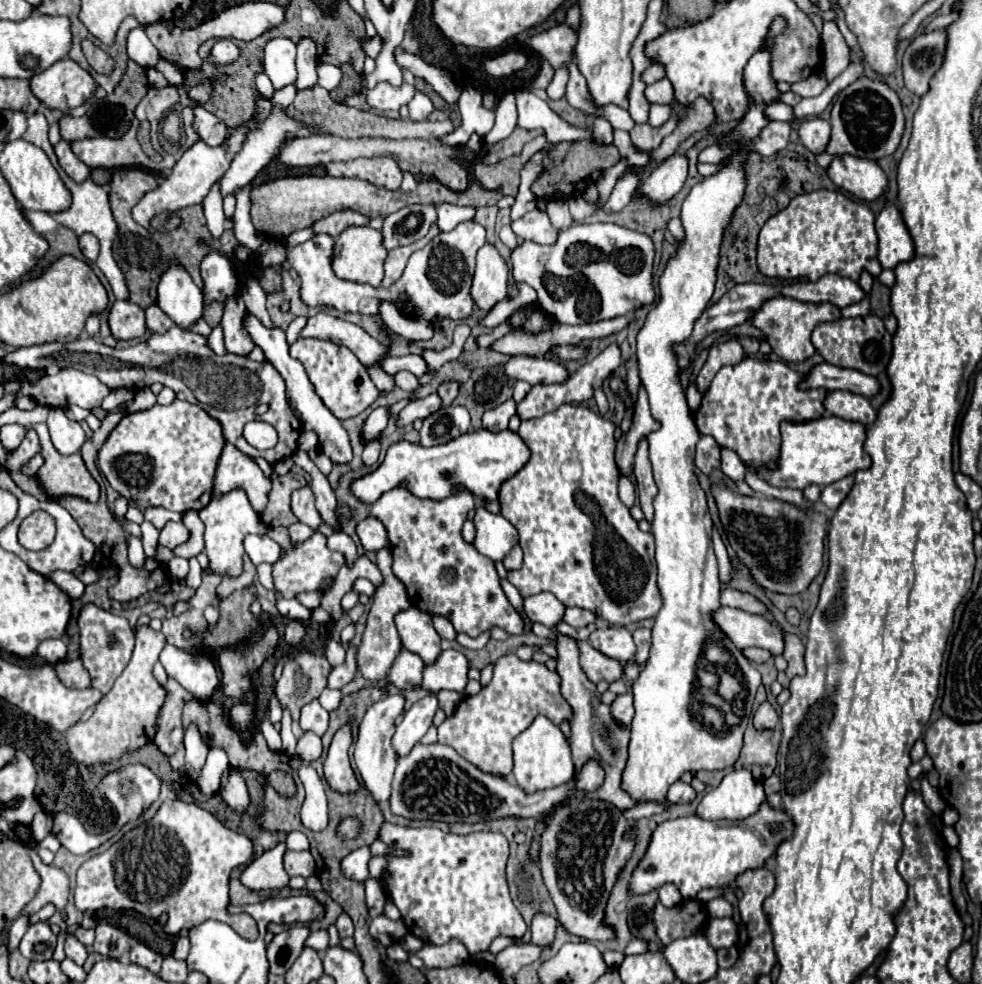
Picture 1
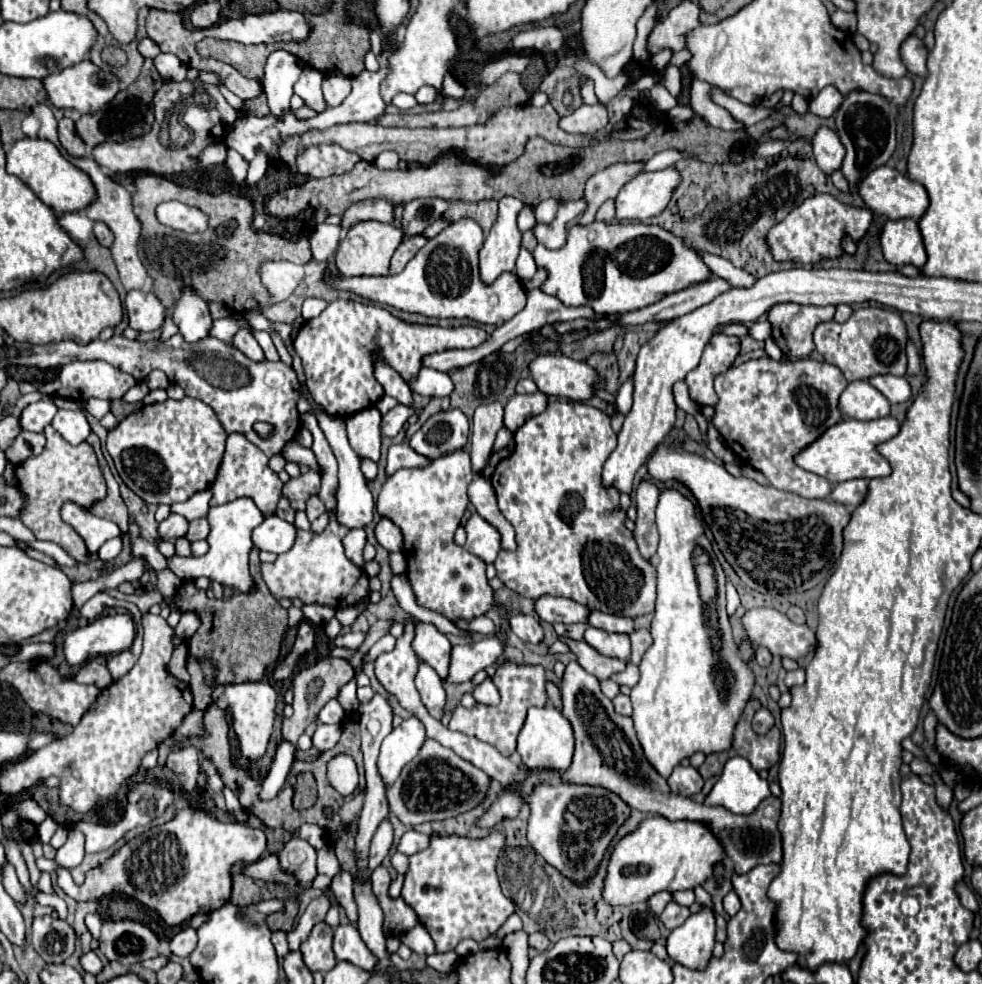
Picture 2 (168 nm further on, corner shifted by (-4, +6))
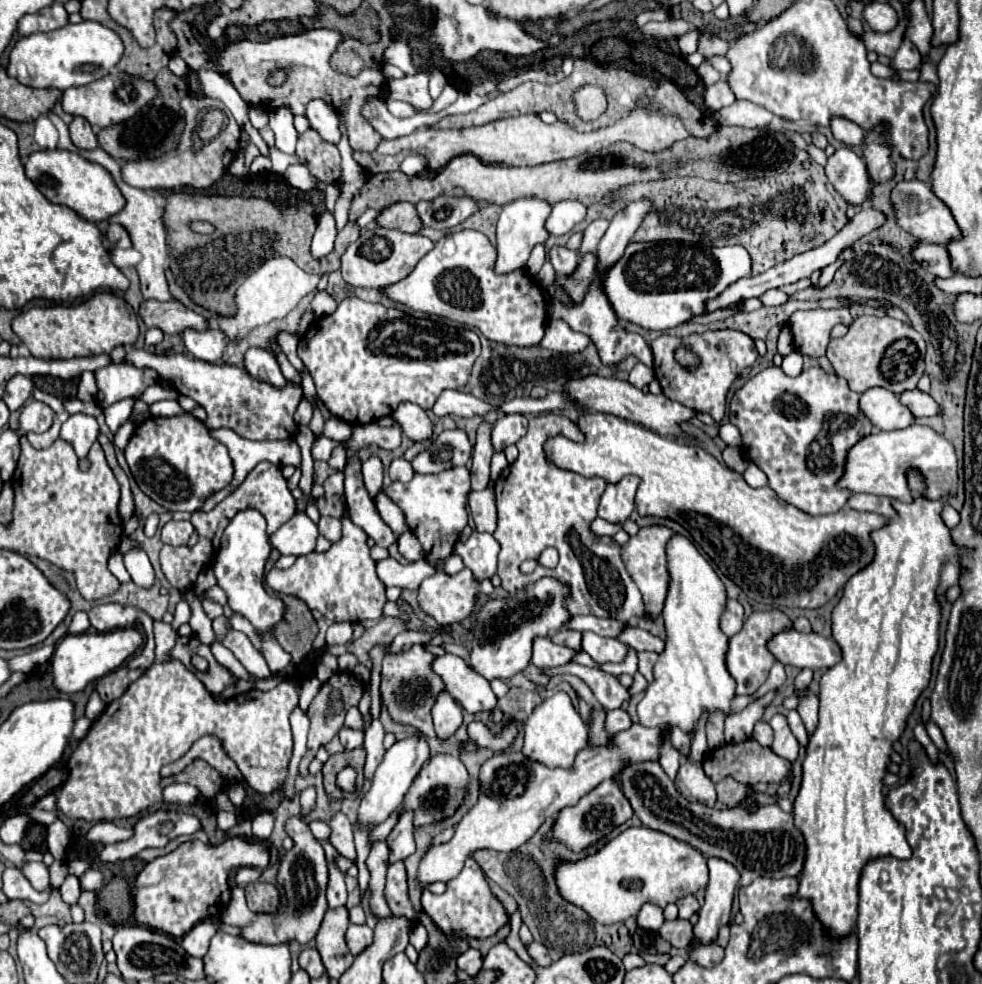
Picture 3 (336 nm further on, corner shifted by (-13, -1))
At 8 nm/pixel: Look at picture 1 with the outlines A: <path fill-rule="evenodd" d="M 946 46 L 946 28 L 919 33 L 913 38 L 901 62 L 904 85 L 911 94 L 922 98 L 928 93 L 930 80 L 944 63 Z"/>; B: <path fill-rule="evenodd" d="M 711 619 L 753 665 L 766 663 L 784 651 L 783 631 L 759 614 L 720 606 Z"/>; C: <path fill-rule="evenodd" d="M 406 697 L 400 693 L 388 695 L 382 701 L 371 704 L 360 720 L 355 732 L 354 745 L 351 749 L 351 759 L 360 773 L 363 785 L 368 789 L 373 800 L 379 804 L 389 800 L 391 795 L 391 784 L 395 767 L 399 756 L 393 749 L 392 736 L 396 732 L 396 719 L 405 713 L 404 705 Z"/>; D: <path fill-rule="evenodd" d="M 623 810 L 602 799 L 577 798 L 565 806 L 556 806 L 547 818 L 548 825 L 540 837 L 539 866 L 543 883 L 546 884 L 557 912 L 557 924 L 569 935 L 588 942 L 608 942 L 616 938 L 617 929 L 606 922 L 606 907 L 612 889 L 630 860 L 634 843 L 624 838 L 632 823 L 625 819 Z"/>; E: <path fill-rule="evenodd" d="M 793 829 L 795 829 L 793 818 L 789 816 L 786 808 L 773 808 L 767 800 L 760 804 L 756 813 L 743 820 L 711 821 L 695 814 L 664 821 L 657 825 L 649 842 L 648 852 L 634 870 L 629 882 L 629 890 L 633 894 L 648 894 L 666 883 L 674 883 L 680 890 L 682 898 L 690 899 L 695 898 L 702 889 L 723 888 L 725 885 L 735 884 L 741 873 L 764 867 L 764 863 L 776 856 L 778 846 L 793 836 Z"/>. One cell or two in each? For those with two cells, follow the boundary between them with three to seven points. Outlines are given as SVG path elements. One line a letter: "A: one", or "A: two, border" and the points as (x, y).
A: one
B: two, border (740, 649), (747, 646), (759, 646), (772, 656)
C: one
D: one
E: one

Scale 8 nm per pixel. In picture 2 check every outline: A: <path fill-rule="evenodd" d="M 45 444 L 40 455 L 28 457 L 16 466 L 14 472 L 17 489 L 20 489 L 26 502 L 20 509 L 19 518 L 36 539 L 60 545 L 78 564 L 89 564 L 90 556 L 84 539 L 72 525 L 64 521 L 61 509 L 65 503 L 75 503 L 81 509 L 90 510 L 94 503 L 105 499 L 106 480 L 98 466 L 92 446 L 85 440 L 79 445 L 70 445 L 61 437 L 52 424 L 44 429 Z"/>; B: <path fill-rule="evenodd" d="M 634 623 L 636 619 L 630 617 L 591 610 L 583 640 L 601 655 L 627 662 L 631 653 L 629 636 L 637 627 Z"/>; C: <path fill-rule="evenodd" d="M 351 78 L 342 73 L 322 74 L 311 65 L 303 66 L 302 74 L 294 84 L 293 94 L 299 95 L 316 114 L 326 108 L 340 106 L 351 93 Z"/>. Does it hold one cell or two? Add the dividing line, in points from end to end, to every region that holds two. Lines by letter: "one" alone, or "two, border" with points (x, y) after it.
A: one
B: two, border (589, 626), (596, 626), (608, 632), (623, 632), (629, 635)
C: two, border (325, 74), (320, 87), (327, 107)

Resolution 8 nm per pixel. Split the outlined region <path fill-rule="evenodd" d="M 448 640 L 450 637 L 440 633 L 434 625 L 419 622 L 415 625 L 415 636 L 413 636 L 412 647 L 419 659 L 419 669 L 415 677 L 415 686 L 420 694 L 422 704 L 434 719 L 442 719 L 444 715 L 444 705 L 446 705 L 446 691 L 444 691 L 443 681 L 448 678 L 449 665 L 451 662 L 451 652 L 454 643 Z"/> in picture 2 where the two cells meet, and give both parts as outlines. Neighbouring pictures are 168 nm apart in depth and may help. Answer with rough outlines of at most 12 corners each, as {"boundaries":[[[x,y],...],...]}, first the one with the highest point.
{"boundaries":[[[415,625],[412,647],[440,679],[454,643],[434,625]],[[419,662],[415,686],[434,719],[446,705],[443,679]]]}

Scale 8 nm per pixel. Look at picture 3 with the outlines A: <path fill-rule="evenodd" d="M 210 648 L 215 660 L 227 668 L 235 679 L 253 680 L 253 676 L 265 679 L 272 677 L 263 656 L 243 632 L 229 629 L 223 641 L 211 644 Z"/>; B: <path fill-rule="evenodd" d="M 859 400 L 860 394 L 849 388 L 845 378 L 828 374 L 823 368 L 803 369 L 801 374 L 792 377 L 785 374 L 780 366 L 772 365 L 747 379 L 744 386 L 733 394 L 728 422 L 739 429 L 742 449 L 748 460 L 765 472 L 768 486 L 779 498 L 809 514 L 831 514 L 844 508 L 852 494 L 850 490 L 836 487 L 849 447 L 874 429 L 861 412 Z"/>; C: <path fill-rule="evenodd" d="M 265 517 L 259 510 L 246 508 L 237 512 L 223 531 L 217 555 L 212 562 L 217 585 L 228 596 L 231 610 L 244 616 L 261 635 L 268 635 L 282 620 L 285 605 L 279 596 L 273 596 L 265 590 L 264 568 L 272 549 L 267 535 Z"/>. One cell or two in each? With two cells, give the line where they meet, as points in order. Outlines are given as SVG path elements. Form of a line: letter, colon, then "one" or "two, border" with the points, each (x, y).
A: two, border (219, 643), (222, 643), (252, 676)
B: one
C: one

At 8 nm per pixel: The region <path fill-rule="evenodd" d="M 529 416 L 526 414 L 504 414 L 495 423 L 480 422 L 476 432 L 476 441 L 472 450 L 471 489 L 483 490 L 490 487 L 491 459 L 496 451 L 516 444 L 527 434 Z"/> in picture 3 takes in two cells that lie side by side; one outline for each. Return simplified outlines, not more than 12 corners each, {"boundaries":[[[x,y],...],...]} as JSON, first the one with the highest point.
{"boundaries":[[[504,414],[494,423],[494,450],[503,451],[527,434],[529,416]],[[480,422],[470,467],[472,491],[491,486],[494,423]]]}

